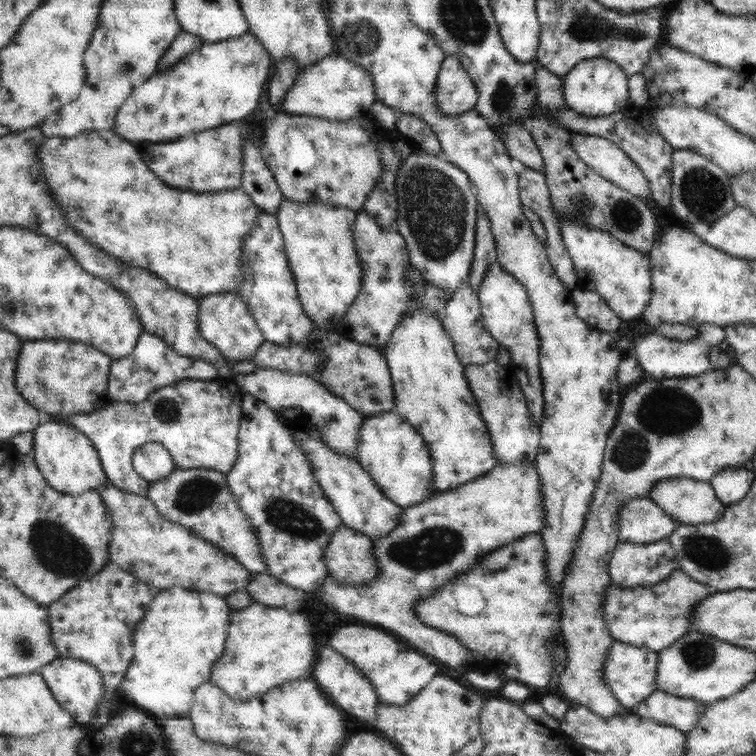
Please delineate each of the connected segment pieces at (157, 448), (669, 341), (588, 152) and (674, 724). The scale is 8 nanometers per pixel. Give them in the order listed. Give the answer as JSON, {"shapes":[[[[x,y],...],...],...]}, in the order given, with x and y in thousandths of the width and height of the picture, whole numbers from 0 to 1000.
{"shapes":[[[[197,585],[184,590],[175,604],[176,620],[185,628],[189,639],[220,632],[231,618],[228,603],[216,587]]],[[[923,427],[922,443],[909,450],[899,450],[897,443],[890,447],[857,440],[839,447],[839,462],[835,470],[847,480],[853,495],[866,501],[921,497],[942,487],[938,468],[948,456],[958,456],[959,439],[954,431],[939,427]]],[[[754,175],[754,196],[807,242],[851,265],[861,262],[857,241],[841,216],[815,190],[794,180]]],[[[868,913],[833,942],[907,971],[918,964],[933,935],[930,929]]]]}

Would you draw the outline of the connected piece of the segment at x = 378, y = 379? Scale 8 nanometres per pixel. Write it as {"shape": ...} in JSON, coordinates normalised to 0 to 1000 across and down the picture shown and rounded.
{"shape":[[[418,435],[405,450],[405,458],[427,471],[421,503],[434,517],[456,529],[483,552],[522,544],[520,505],[505,462],[463,450],[451,435]]]}

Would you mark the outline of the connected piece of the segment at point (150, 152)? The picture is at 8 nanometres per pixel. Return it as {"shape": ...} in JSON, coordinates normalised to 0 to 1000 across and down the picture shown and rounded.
{"shape":[[[323,160],[312,164],[296,164],[269,175],[257,175],[238,185],[201,189],[175,187],[188,212],[206,228],[206,233],[222,249],[243,250],[257,254],[291,254],[319,249],[321,235],[320,189],[327,179]]]}

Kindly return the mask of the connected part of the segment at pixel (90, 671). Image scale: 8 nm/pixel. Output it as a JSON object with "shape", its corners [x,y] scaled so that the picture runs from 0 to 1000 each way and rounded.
{"shape":[[[75,869],[54,884],[54,893],[73,923],[71,930],[90,940],[104,960],[115,963],[115,959],[123,955],[131,931],[139,921],[139,907],[132,888],[123,878],[108,873]]]}

